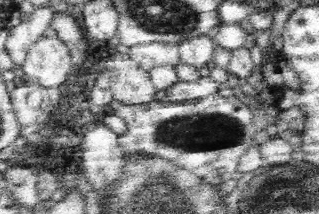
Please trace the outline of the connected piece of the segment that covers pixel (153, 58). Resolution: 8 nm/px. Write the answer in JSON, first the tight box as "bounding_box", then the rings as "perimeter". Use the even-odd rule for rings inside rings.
{"bounding_box":[130,42,179,71],"perimeter":[[[151,42],[130,47],[131,58],[142,70],[151,71],[160,66],[173,66],[179,63],[179,44]]]}

